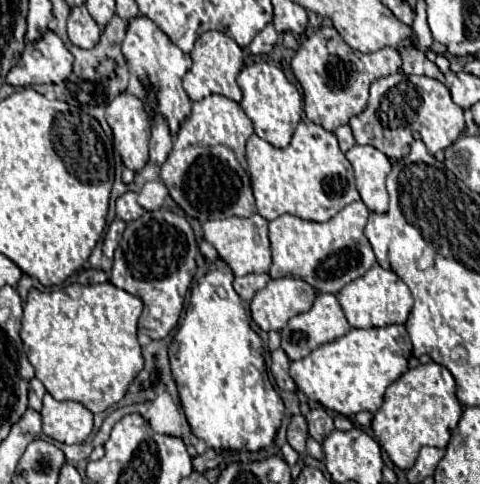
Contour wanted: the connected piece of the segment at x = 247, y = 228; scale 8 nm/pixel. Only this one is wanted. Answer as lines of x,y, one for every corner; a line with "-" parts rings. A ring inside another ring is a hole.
254,213
252,217
228,217
220,221
206,221
202,225
204,237
208,243
212,243
224,259
230,269
234,271
236,277
248,275
248,273
268,273
272,265
272,249
270,249
270,239
268,239
268,221

